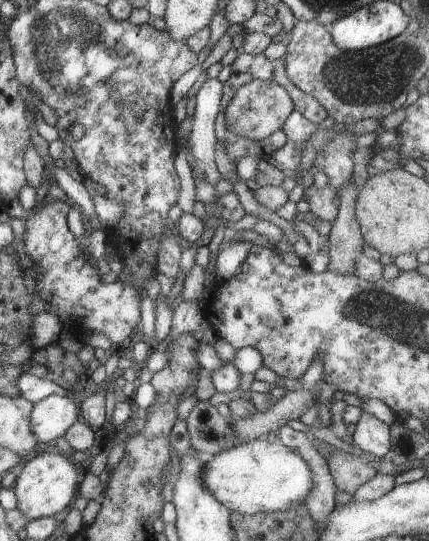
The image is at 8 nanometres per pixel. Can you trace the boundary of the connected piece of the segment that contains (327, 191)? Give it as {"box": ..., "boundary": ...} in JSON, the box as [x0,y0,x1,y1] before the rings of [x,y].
{"box":[301,184,340,224],"boundary":[[[313,184],[303,191],[301,199],[309,204],[311,214],[319,220],[332,224],[337,218],[340,198],[333,187],[325,185],[318,188]]]}

